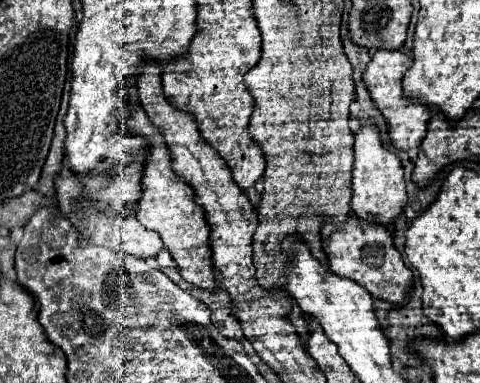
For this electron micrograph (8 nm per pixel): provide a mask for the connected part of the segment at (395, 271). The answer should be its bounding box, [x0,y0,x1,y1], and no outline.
[322,214,412,306]

